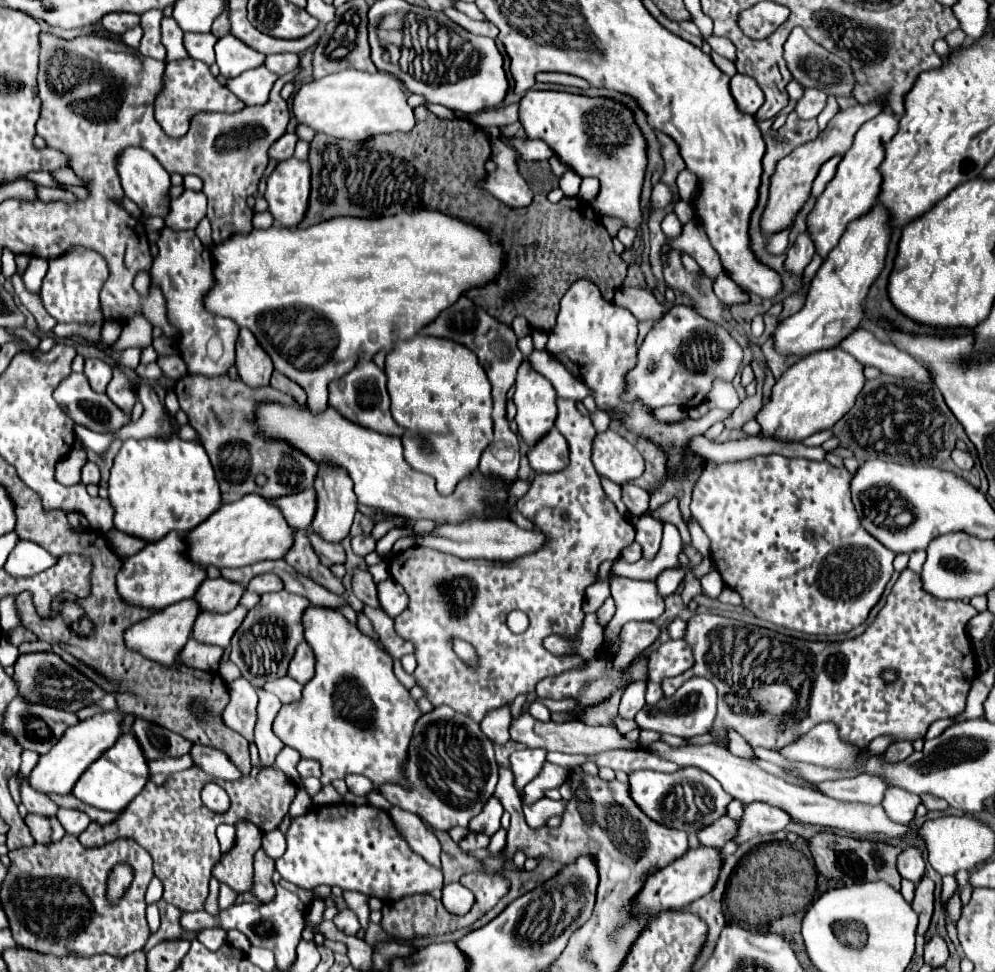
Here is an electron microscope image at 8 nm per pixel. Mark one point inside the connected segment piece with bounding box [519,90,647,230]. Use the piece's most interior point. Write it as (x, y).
(598, 137)

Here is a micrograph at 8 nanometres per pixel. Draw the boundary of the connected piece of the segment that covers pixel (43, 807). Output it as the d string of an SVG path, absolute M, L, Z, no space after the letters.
M27 780L23 782L21 786L21 802L25 804L25 808L31 812L31 814L39 814L39 816L45 816L45 818L55 818L57 816L57 804L51 802L47 796L43 796L41 792L35 792Z

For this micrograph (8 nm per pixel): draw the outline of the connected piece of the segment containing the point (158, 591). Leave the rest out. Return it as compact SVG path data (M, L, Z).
M169 532L163 540L147 544L141 552L123 560L121 570L117 572L117 592L121 600L129 606L139 606L147 610L159 610L179 600L187 600L199 588L201 580L207 578L207 572L193 562L183 560L185 542L179 532Z

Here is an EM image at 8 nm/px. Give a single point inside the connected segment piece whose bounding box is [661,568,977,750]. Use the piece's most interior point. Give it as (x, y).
(772, 688)

